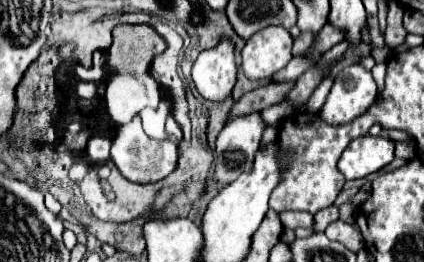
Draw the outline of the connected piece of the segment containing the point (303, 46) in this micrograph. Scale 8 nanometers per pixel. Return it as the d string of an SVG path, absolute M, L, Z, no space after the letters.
M310 31L300 33L300 37L296 37L296 39L294 39L292 55L294 55L294 57L298 57L298 55L306 55L306 53L310 51L310 47L312 47L314 39L316 39L316 35L314 35L314 33L310 33Z

